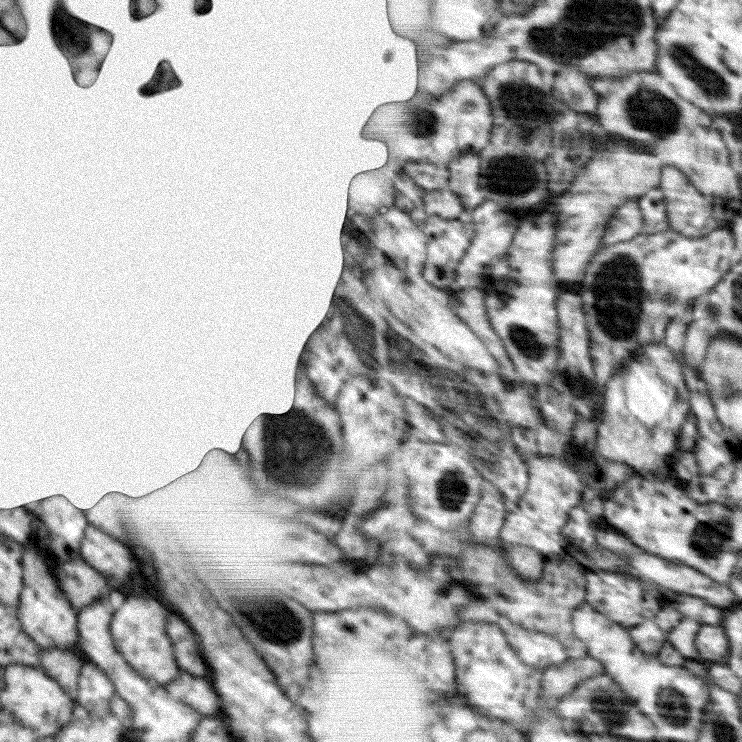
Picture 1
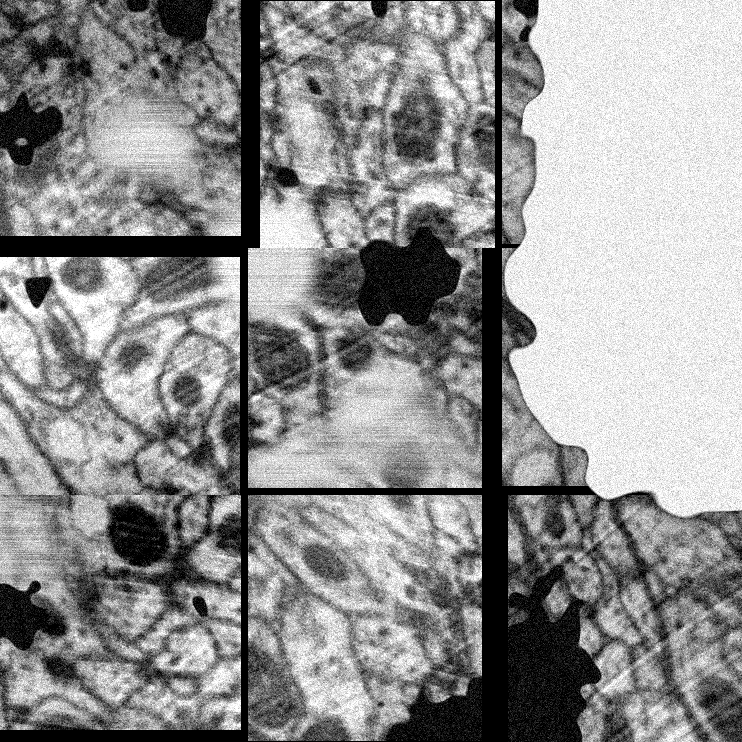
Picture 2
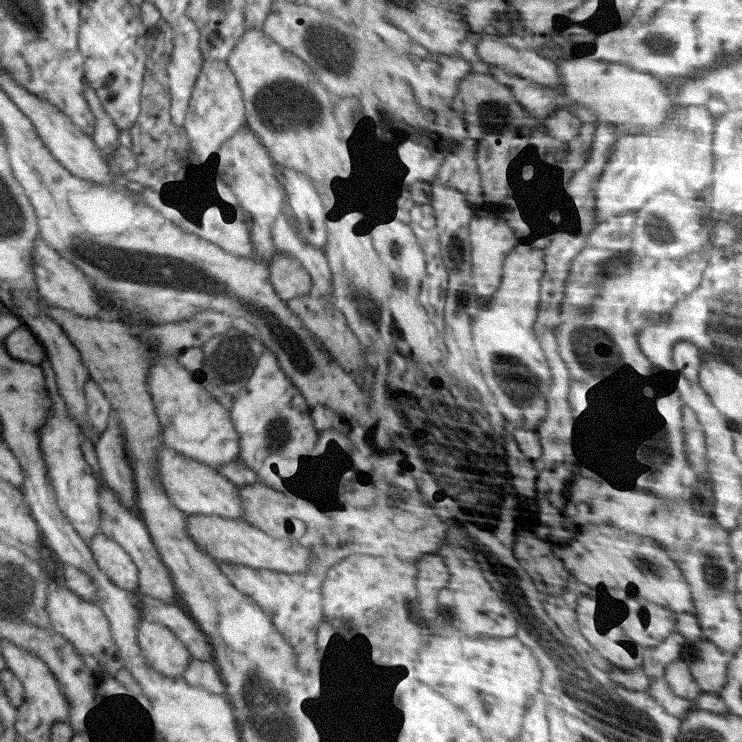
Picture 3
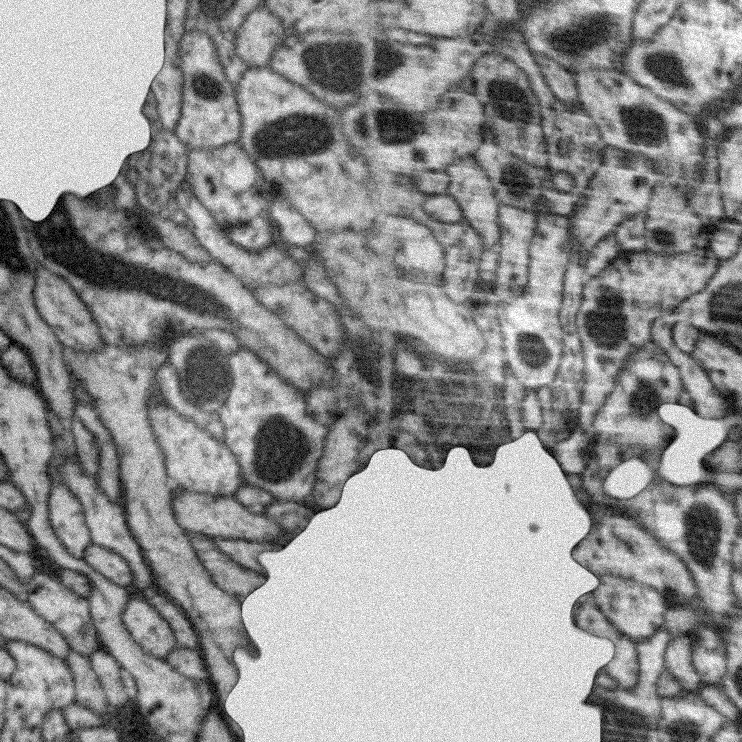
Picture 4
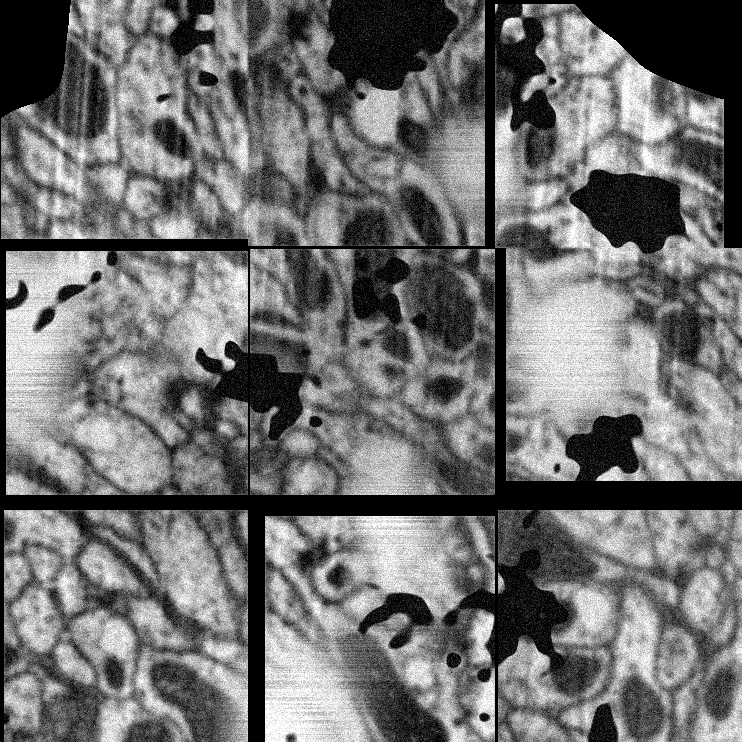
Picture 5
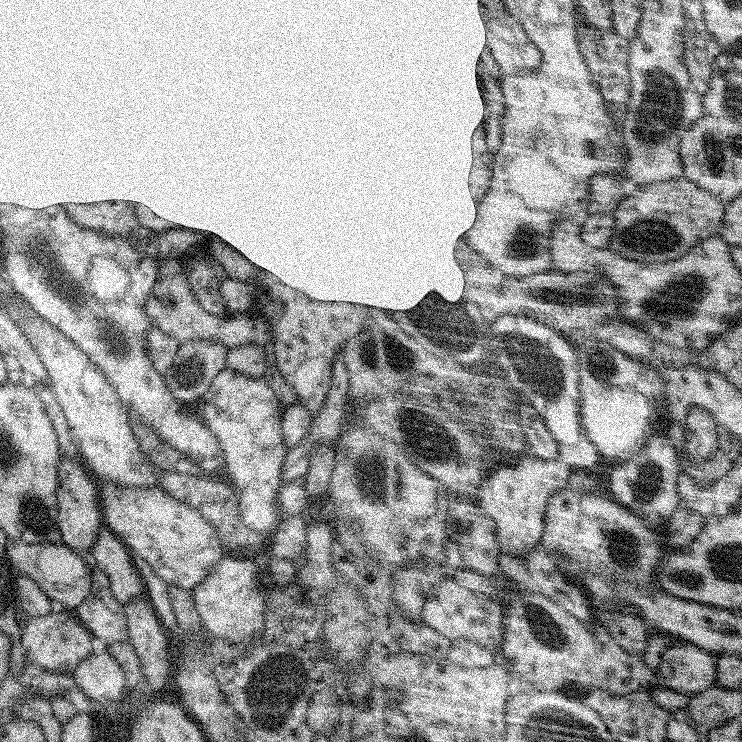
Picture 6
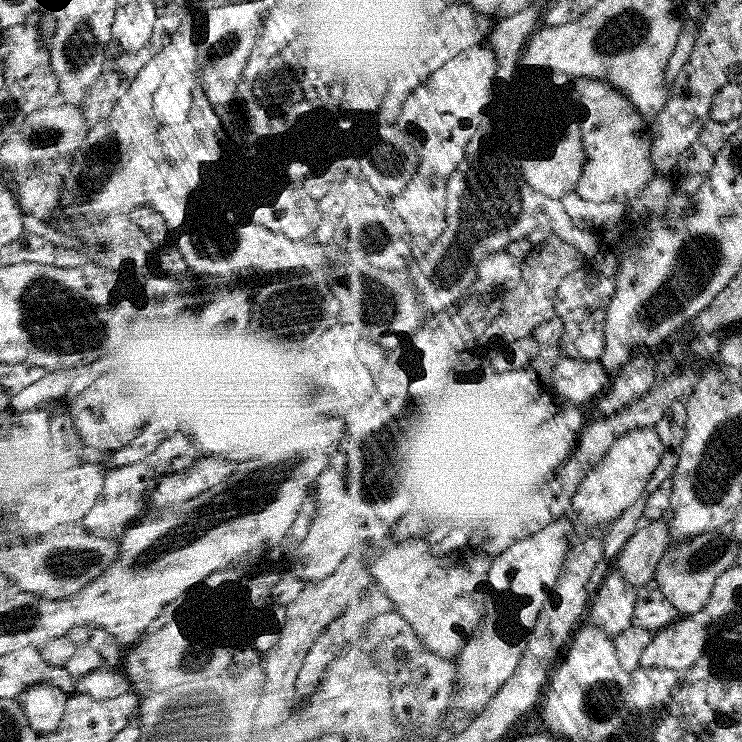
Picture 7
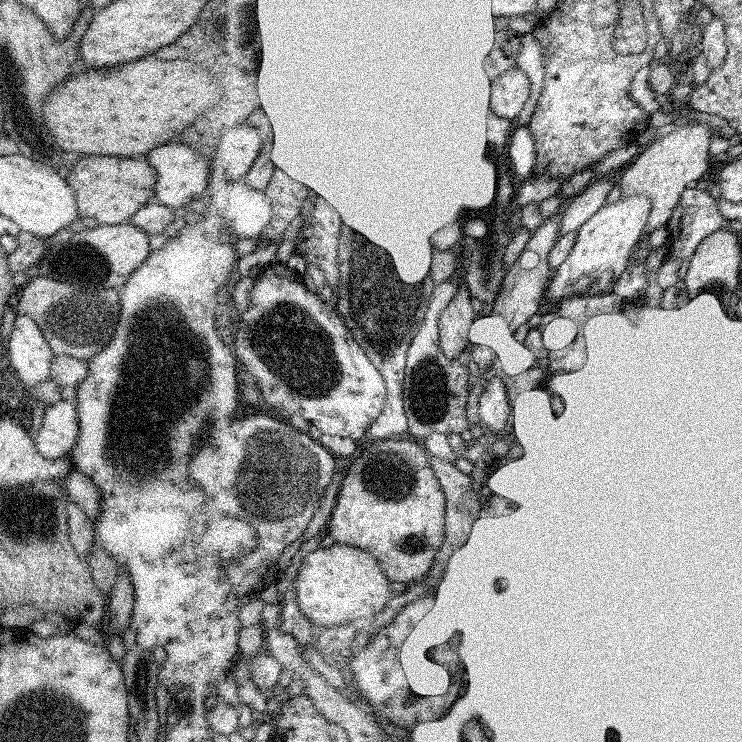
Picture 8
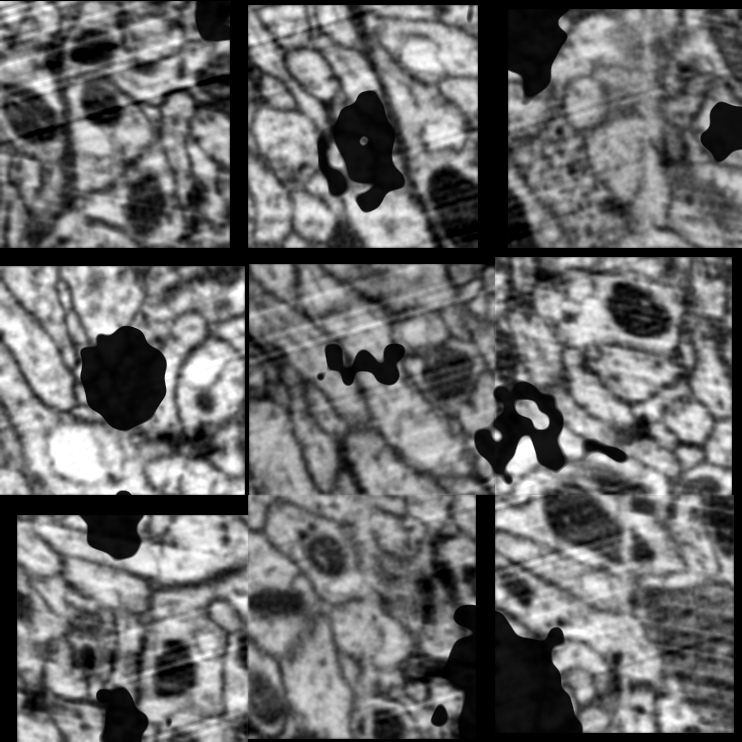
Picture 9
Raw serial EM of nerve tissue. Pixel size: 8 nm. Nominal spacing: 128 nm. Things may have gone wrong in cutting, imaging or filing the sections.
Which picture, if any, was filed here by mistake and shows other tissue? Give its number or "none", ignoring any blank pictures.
8

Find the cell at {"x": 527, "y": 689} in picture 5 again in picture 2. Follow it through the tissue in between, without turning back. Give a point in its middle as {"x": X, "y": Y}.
{"x": 127, "y": 378}

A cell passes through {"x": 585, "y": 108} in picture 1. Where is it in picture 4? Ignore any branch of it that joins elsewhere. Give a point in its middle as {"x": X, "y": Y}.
{"x": 563, "y": 82}

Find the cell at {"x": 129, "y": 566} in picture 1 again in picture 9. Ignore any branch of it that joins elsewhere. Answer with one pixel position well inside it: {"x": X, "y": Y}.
{"x": 306, "y": 66}

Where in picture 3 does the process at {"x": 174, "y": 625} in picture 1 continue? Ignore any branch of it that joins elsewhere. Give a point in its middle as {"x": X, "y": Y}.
{"x": 186, "y": 631}

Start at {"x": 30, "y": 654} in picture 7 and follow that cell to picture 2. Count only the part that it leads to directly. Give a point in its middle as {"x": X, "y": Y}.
{"x": 233, "y": 639}

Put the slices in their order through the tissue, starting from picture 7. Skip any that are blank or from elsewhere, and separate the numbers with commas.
7, 5, 6, 2, 9, 3, 4, 1

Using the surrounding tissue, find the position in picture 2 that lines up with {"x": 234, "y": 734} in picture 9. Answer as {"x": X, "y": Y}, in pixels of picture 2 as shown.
{"x": 482, "y": 210}

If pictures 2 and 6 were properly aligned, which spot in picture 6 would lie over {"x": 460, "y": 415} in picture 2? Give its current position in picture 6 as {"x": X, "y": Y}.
{"x": 696, "y": 419}

